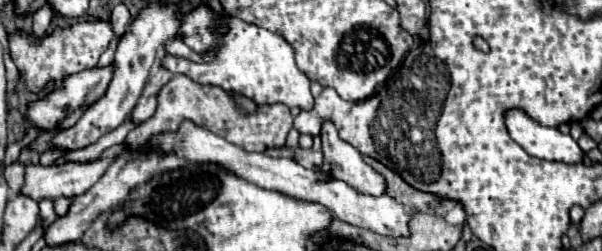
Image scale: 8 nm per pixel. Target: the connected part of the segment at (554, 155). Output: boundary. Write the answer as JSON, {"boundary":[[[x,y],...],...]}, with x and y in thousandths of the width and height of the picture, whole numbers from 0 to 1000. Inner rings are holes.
{"boundary":[[[844,430],[837,446],[837,486],[850,558],[860,566],[877,614],[897,637],[957,653],[970,622],[970,606],[963,598],[957,558],[950,558],[947,534],[934,534],[927,510],[894,494],[864,430]]]}

